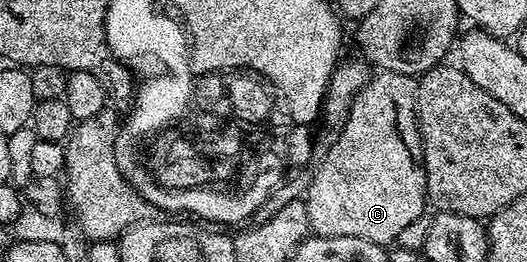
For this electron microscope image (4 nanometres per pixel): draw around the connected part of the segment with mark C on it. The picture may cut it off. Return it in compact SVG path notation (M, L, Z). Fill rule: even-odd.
M380 70L354 98L355 111L347 132L320 169L315 188L308 188L306 193L310 229L315 235L366 238L388 246L423 214L428 204L428 191L420 122L416 119L416 85L411 75Z

